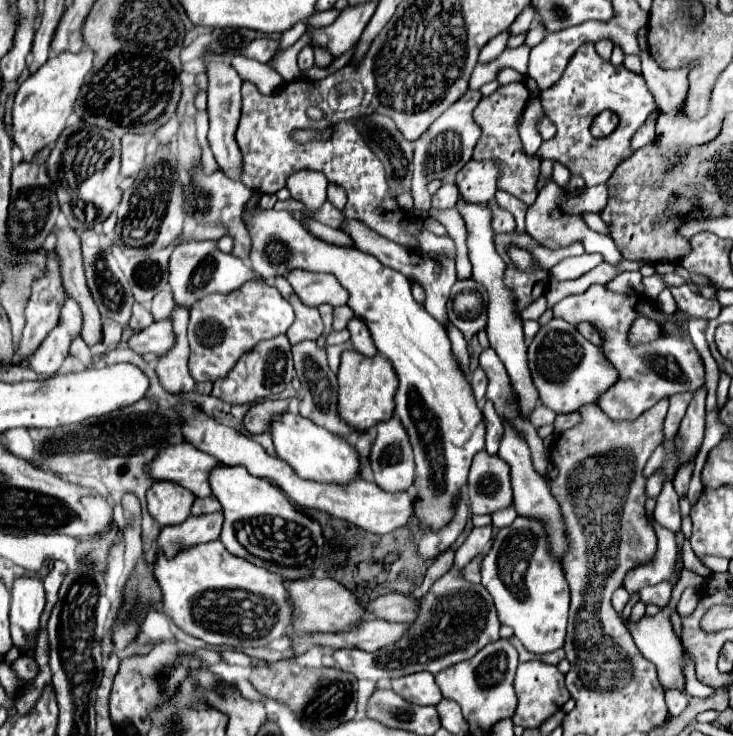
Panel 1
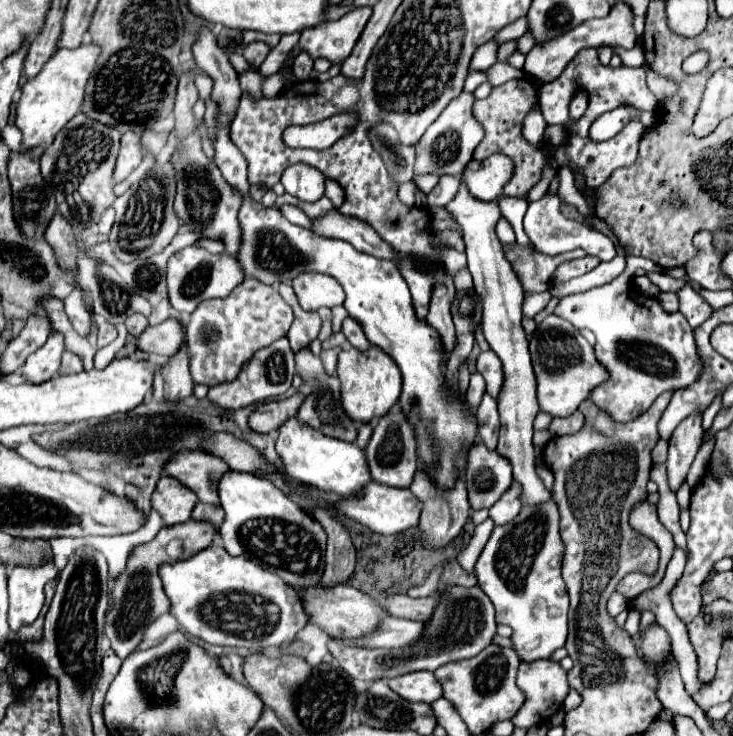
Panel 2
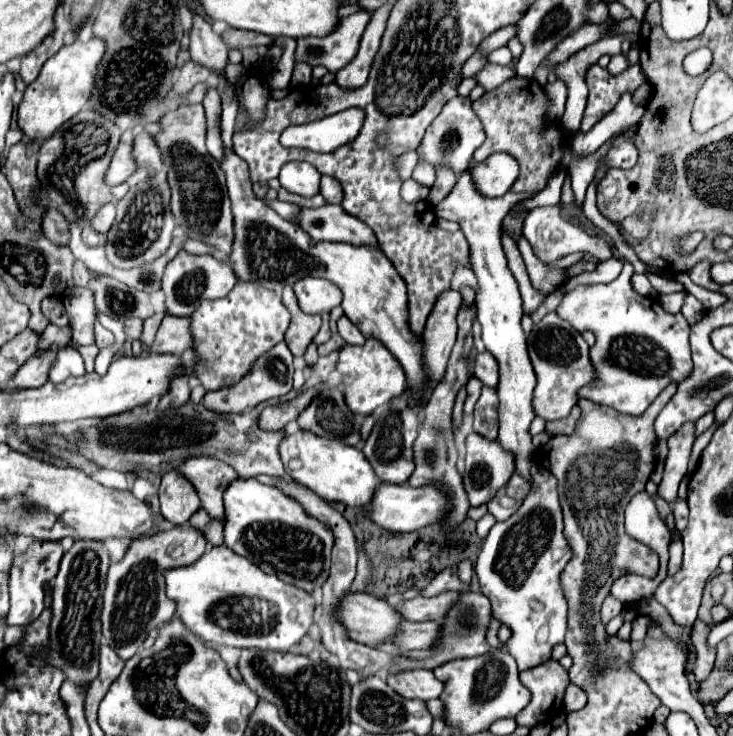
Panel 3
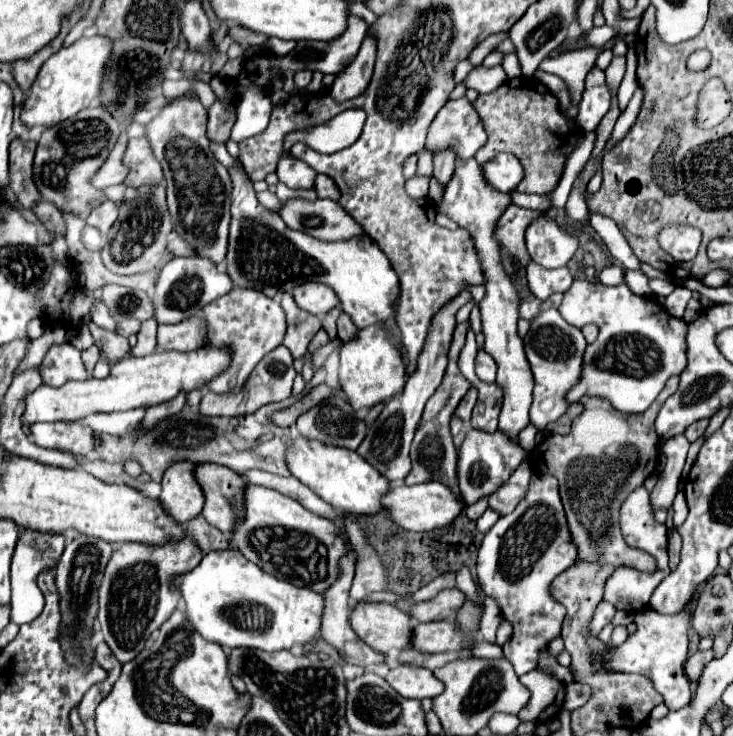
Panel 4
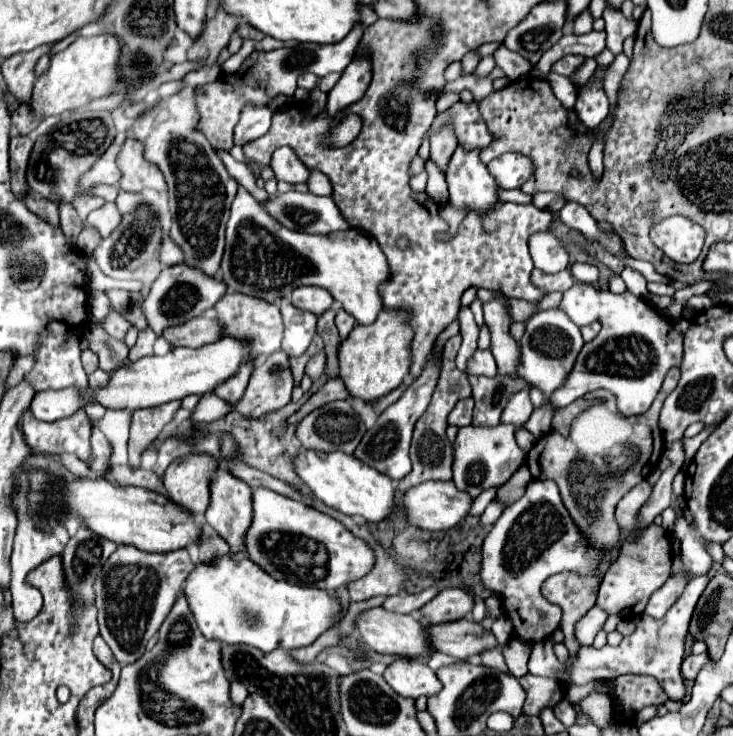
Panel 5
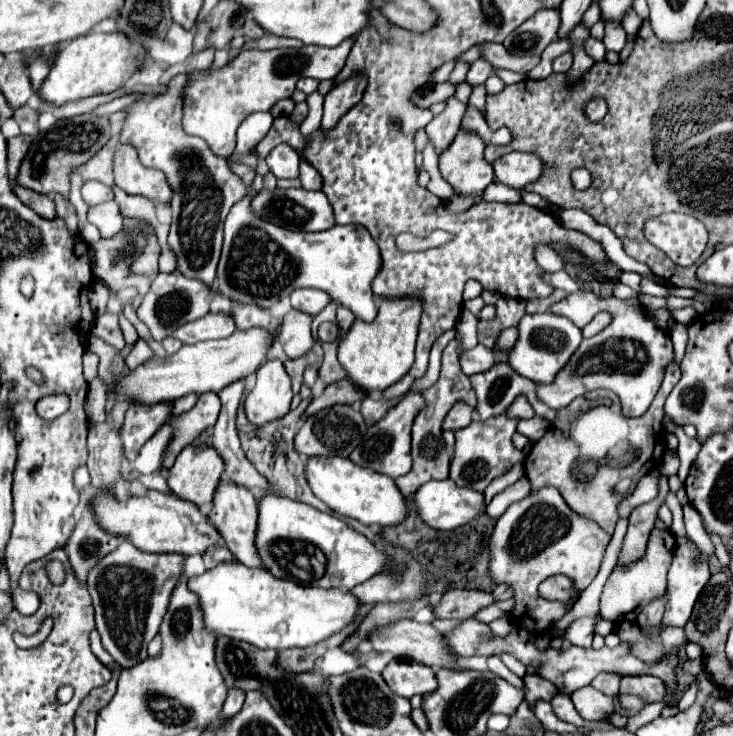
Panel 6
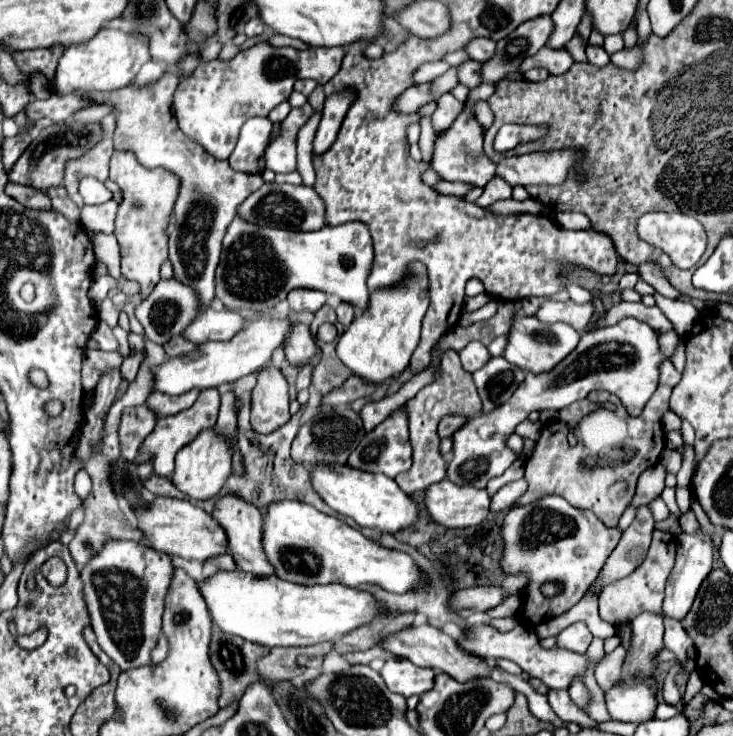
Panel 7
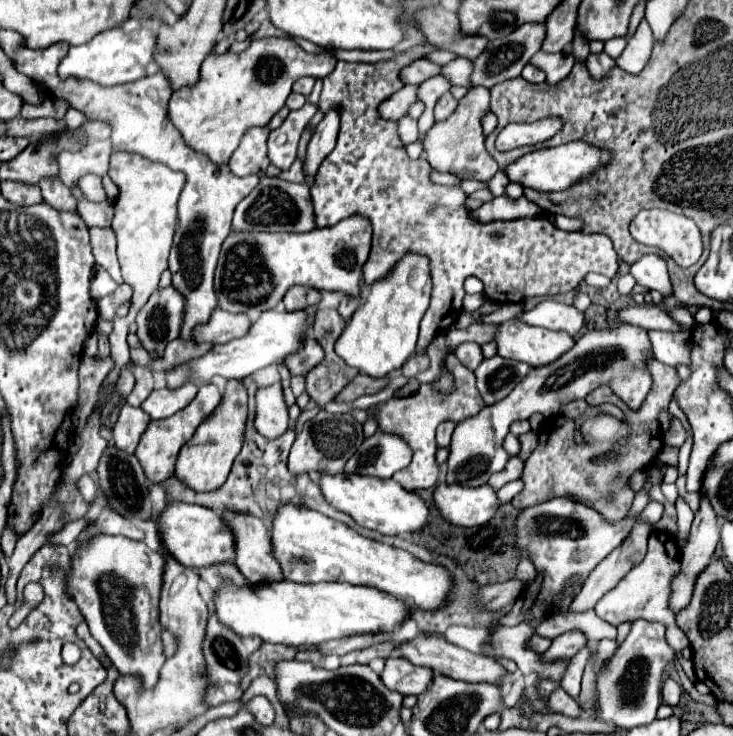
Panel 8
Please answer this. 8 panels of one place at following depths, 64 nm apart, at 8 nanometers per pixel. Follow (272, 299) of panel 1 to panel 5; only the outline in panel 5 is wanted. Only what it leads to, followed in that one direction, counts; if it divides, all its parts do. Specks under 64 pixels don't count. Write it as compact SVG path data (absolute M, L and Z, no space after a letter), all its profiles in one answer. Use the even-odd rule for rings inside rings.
M226 294L216 306L216 318L220 320L220 324L224 326L224 334L230 336L248 336L254 342L254 354L268 354L268 352L276 352L280 350L280 342L282 342L282 316L280 310L274 304L268 304L260 298L252 298L252 296L242 296L242 294ZM252 364L248 366L242 366L240 372L236 376L232 376L230 380L226 380L224 384L220 384L214 392L216 396L220 396L222 400L226 400L228 404L236 404L242 396L244 396L244 388L248 386L248 380L250 380L250 374L252 374Z

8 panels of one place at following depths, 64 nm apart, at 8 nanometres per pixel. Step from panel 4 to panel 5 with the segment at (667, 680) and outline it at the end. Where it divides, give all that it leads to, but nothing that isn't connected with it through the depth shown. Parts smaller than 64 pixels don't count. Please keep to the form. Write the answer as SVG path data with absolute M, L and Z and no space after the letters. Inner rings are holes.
M692 576L688 584L684 586L684 592L676 604L668 610L668 614L660 620L654 620L650 616L638 616L636 618L636 632L632 636L626 636L618 646L604 646L600 650L596 648L578 648L576 658L568 658L564 666L564 674L568 674L566 686L584 686L588 682L594 682L598 678L616 678L620 674L648 674L654 676L670 700L682 700L686 694L680 664L684 656L684 638L688 632L692 610L702 594L702 590L708 584L708 576Z

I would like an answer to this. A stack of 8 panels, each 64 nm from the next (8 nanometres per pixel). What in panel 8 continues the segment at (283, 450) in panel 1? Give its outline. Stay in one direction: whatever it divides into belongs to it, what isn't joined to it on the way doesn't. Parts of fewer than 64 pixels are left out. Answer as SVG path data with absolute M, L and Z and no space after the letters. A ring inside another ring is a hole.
M322 474L320 488L322 488L326 500L334 508L350 514L356 520L356 524L360 524L362 528L370 528L370 530L376 530L386 536L416 534L416 532L422 532L430 524L428 504L416 492L404 490L392 478L382 480L382 478L372 478L372 476L348 476L348 474L328 476L328 474Z

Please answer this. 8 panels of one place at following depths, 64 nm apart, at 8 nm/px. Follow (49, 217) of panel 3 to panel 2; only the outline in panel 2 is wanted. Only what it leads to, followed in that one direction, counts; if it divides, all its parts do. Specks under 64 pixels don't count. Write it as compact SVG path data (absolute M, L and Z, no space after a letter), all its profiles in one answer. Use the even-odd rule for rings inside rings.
M56 212L56 216L52 216L52 220L48 222L44 238L48 240L48 244L52 244L56 258L60 260L60 268L74 270L76 258L78 258L76 238L74 238L72 226L64 220L64 216L60 212Z

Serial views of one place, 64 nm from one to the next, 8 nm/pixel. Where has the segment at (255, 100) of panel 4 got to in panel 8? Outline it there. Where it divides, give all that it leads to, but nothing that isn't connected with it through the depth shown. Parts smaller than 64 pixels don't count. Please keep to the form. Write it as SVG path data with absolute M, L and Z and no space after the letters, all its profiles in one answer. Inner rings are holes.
M250 128L246 136L240 142L240 148L232 154L230 158L230 170L236 176L264 176L266 168L270 166L268 152L266 152L266 140L268 140L270 130L264 128Z

